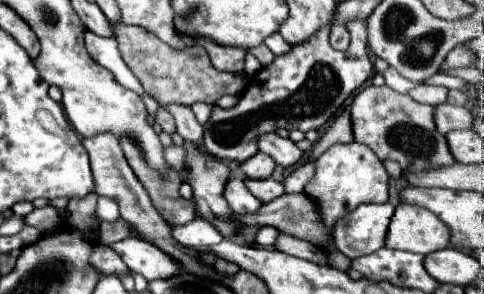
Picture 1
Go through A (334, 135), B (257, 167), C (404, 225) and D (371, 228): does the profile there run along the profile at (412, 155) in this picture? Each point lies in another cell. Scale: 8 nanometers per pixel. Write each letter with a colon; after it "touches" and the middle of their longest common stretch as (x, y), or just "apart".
A: touches (351, 123)
B: apart
C: apart
D: apart

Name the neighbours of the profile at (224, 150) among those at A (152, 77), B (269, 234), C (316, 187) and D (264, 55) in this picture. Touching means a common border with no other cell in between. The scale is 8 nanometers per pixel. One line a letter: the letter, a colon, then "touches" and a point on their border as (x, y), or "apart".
A: touches (246, 86)
B: apart
C: apart
D: touches (269, 63)

